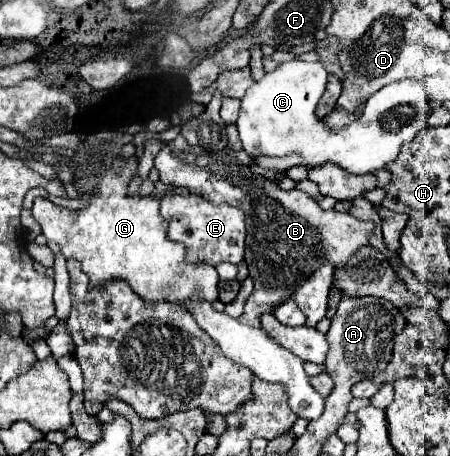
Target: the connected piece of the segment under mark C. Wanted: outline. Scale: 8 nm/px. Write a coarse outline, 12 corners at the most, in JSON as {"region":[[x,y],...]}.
{"region":[[289,60],[241,100],[247,154],[299,152],[367,174],[427,126],[413,78],[367,100],[343,130],[315,116],[321,62]]}

